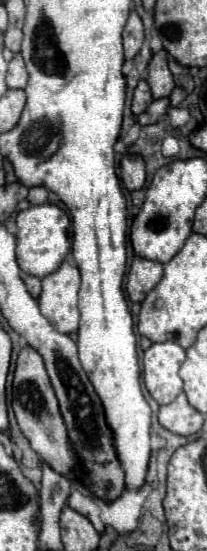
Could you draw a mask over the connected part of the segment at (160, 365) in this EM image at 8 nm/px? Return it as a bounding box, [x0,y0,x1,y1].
[136,336,186,423]

